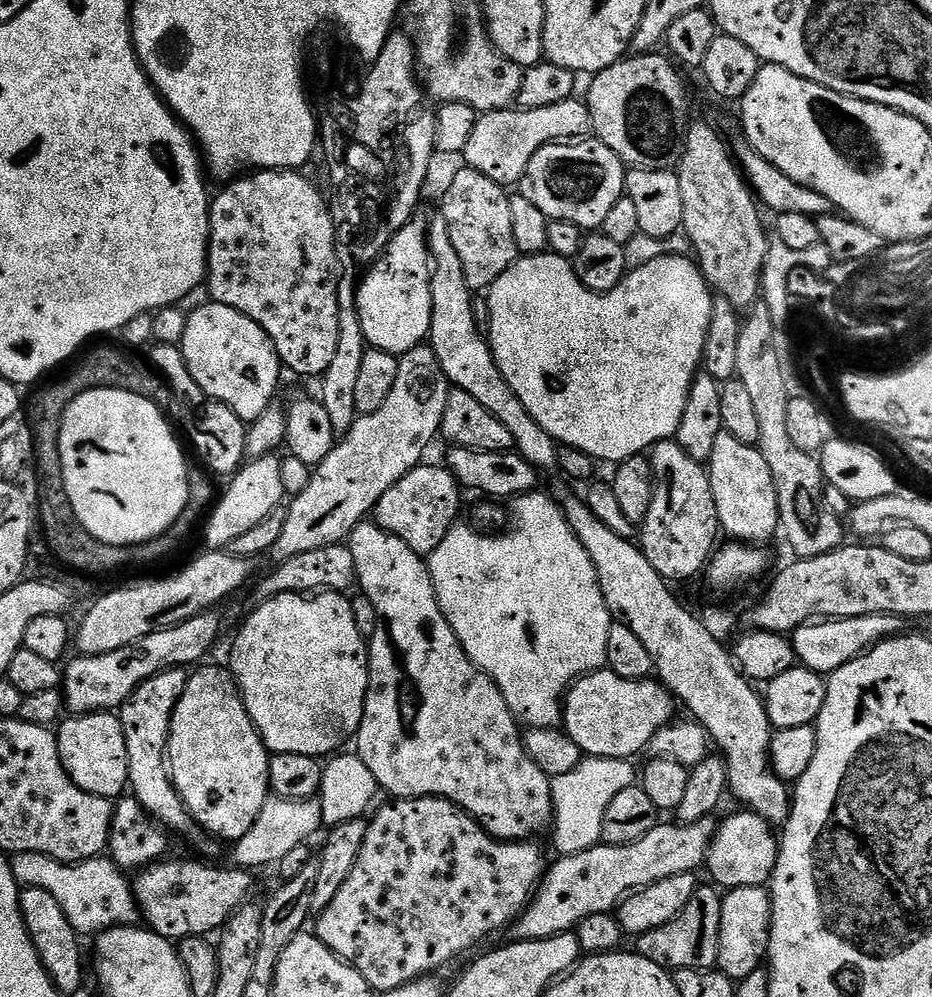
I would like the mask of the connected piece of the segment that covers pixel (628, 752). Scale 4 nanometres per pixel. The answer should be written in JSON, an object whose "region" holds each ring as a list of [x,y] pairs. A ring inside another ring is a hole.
{"region":[[[607,670],[589,672],[579,680],[572,681],[562,701],[562,728],[571,740],[578,742],[584,756],[632,760],[643,748],[645,751],[651,745],[654,734],[658,734],[660,728],[672,723],[677,715],[676,708],[678,704],[672,693],[655,679],[627,680]]]}

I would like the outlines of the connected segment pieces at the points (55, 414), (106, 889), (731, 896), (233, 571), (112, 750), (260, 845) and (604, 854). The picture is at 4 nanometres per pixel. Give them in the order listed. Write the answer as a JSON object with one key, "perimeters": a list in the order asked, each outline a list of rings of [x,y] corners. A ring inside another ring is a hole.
{"perimeters":[[[[96,348],[65,380],[60,380],[57,384],[46,385],[29,404],[27,401],[26,424],[30,429],[31,447],[32,444],[36,447],[34,500],[38,505],[39,527],[40,524],[44,527],[44,540],[48,543],[49,550],[66,567],[73,568],[76,572],[85,572],[88,576],[104,576],[107,572],[120,572],[123,568],[144,568],[147,564],[160,564],[163,560],[170,559],[180,548],[180,544],[176,540],[191,538],[196,523],[198,523],[198,528],[202,517],[209,511],[214,495],[212,496],[212,484],[207,480],[209,477],[203,471],[200,471],[201,473],[196,470],[189,471],[188,504],[182,510],[180,517],[172,523],[172,527],[155,542],[131,544],[129,548],[123,548],[122,546],[110,546],[106,542],[94,538],[94,534],[90,534],[78,522],[78,518],[70,506],[70,498],[66,494],[62,462],[60,461],[60,423],[64,417],[64,411],[68,408],[68,403],[75,396],[80,396],[95,388],[126,390],[147,400],[153,400],[161,406],[167,405],[166,402],[169,403],[170,393],[167,384],[151,367],[144,366],[144,369],[140,369],[130,357],[123,356],[116,348]]],[[[20,853],[11,857],[12,873],[17,884],[25,888],[46,890],[62,906],[62,914],[70,918],[70,926],[81,937],[92,938],[107,928],[132,926],[141,919],[132,893],[129,877],[107,855],[96,855],[75,864],[56,861],[42,853]]],[[[767,887],[731,889],[722,899],[722,926],[716,963],[719,971],[725,972],[732,981],[754,974],[765,963],[772,925],[772,898]]],[[[204,550],[197,560],[192,560],[181,572],[173,576],[160,576],[157,580],[136,580],[125,588],[116,588],[113,592],[105,594],[101,600],[92,604],[92,609],[80,620],[80,629],[75,629],[74,644],[81,653],[86,656],[94,654],[106,654],[110,650],[118,650],[122,646],[130,646],[130,642],[138,642],[138,638],[146,638],[146,634],[154,634],[163,628],[169,628],[175,624],[186,622],[197,616],[199,612],[207,612],[215,609],[216,604],[223,602],[227,596],[238,591],[248,579],[251,581],[252,564],[251,559],[236,556],[231,550]]],[[[115,711],[86,712],[67,718],[69,720],[65,719],[55,733],[58,754],[66,774],[80,790],[90,795],[98,795],[111,802],[123,797],[128,788],[128,755],[126,734],[119,715]]],[[[272,796],[262,806],[262,814],[258,814],[258,818],[254,818],[254,826],[250,826],[250,830],[246,830],[246,834],[242,834],[242,838],[235,841],[232,852],[231,863],[237,868],[245,870],[257,870],[256,868],[268,868],[279,865],[282,858],[286,858],[286,854],[290,854],[290,850],[294,850],[294,846],[302,846],[311,841],[311,836],[315,834],[324,824],[322,816],[322,806],[319,799],[311,800],[287,800],[281,796]]],[[[712,816],[702,818],[693,824],[657,823],[650,834],[642,834],[638,842],[629,844],[605,844],[603,842],[594,845],[590,850],[582,850],[582,854],[570,854],[560,856],[556,861],[547,865],[543,880],[540,881],[529,905],[520,913],[518,919],[511,925],[511,939],[517,940],[545,940],[551,936],[557,936],[563,932],[571,932],[583,920],[594,914],[612,912],[620,901],[629,892],[637,888],[645,888],[651,884],[662,882],[662,878],[674,878],[674,874],[699,873],[705,867],[708,858],[708,848],[712,845],[712,839],[718,827],[717,821]]]]}

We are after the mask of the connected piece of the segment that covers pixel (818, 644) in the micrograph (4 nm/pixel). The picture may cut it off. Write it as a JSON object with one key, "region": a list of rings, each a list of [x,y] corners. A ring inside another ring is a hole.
{"region":[[[862,614],[824,618],[819,622],[809,622],[791,633],[790,639],[795,659],[812,672],[831,674],[846,666],[856,656],[880,644],[883,640],[901,635],[905,631],[905,617],[894,614]]]}

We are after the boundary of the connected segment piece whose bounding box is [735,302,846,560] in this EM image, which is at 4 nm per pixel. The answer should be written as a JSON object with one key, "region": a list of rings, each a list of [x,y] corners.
{"region":[[[763,302],[753,304],[747,316],[740,325],[735,379],[746,386],[758,417],[758,447],[762,458],[766,458],[766,466],[770,466],[774,490],[778,494],[779,531],[782,536],[784,532],[784,540],[792,547],[793,557],[805,560],[821,556],[845,543],[844,528],[840,525],[843,523],[824,501],[826,481],[819,459],[811,452],[798,450],[786,427],[788,396],[773,343],[778,327],[771,321],[770,310]]]}

